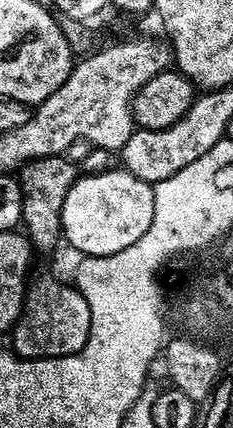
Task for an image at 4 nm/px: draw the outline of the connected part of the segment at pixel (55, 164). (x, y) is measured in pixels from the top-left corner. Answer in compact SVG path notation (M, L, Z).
M91 147L80 162L80 170L68 160L69 157L58 155L46 159L32 160L19 169L20 192L23 194L23 214L21 223L25 233L37 252L53 253L53 250L62 239L63 228L61 226L61 210L65 204L66 194L80 172L83 175L107 172L111 169L113 153L109 148Z

